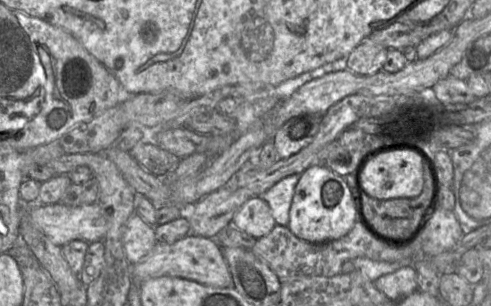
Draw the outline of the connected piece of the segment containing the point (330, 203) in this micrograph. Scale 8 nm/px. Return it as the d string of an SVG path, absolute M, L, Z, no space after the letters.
M310 166L300 175L295 187L288 229L309 243L324 243L348 234L360 216L360 207L356 206L345 177L326 166Z

